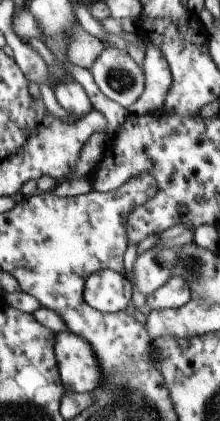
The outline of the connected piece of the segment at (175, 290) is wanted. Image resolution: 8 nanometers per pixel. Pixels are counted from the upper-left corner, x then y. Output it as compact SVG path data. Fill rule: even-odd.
M180 276L168 277L168 282L158 288L152 296L147 296L146 302L152 310L180 308L192 299L190 288Z

